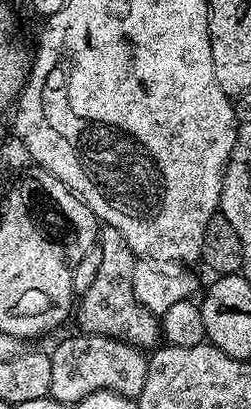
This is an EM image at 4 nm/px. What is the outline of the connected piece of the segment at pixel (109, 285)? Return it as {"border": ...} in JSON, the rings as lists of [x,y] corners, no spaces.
{"border":[[[108,225],[101,227],[96,239],[100,248],[100,272],[92,280],[92,288],[80,295],[76,306],[76,318],[83,331],[88,334],[103,334],[109,338],[119,338],[139,348],[154,348],[160,342],[160,318],[151,310],[146,310],[138,303],[134,295],[134,263],[136,256],[128,248],[128,240],[116,228]]]}

